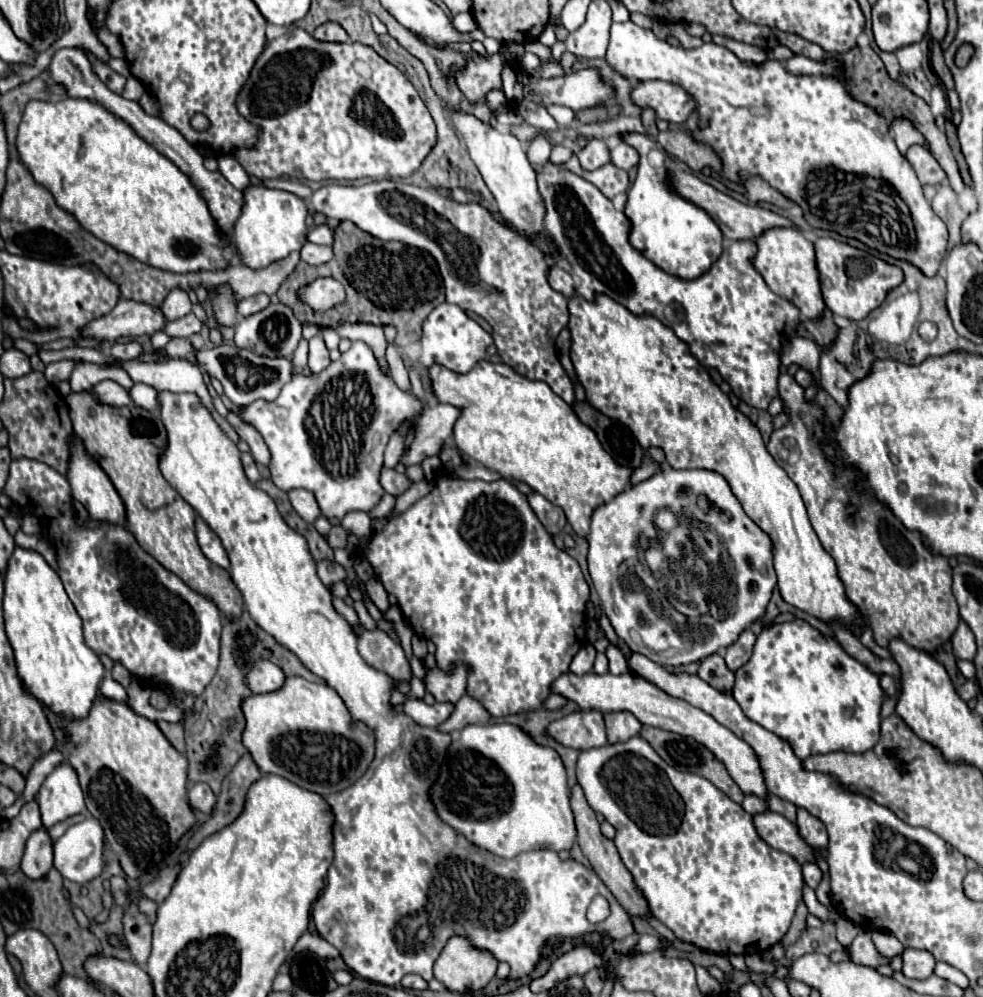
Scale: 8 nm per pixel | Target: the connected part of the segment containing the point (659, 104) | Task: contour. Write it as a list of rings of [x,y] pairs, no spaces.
[[[653,80],[653,82],[637,82],[631,90],[631,100],[641,110],[651,108],[657,120],[665,120],[669,124],[681,124],[695,110],[695,102],[683,88]]]

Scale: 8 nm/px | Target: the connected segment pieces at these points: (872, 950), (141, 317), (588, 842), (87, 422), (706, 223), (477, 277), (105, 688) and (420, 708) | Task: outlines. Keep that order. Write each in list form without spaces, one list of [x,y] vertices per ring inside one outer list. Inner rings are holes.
[[[861,930],[857,934],[857,938],[853,940],[849,952],[833,952],[829,956],[833,962],[853,962],[853,964],[861,964],[861,966],[869,966],[869,968],[877,968],[877,966],[887,966],[891,960],[885,958],[873,944],[871,940],[870,930]]]
[[[119,300],[117,306],[89,324],[81,328],[83,338],[97,338],[97,340],[117,340],[125,336],[143,336],[155,334],[165,326],[165,318],[161,308],[133,302],[133,300]]]
[[[575,784],[571,788],[571,810],[575,814],[575,826],[577,826],[577,842],[583,850],[583,854],[589,858],[593,870],[597,872],[597,876],[603,880],[603,884],[611,890],[611,894],[617,898],[617,902],[633,916],[639,916],[639,918],[645,918],[647,916],[647,902],[639,896],[637,888],[635,888],[635,882],[629,874],[629,870],[623,866],[619,854],[617,854],[617,848],[611,840],[607,840],[601,830],[599,830],[599,822],[595,818],[595,812],[591,810],[591,806],[587,804],[585,800],[585,794],[583,794],[583,788],[579,784]]]
[[[89,390],[71,392],[67,396],[67,406],[75,436],[83,442],[85,452],[99,462],[123,498],[127,510],[127,530],[133,532],[141,548],[145,548],[145,552],[149,552],[149,556],[153,556],[163,568],[177,574],[191,590],[209,596],[223,616],[239,616],[243,608],[241,592],[223,568],[203,556],[195,538],[195,510],[159,472],[157,460],[165,448],[165,428],[159,414],[143,408],[139,410],[137,406],[115,408],[101,404]]]
[[[627,132],[621,134],[619,138],[625,140],[629,146],[633,146],[641,156],[639,174],[627,192],[627,204],[625,204],[625,216],[631,222],[629,244],[667,274],[673,274],[683,280],[699,278],[711,268],[711,264],[721,254],[721,242],[723,242],[721,230],[705,210],[683,200],[665,186],[669,162],[657,142],[649,140],[649,136],[639,132]],[[653,152],[659,152],[663,158],[663,162],[657,166],[649,158]]]
[[[385,178],[363,186],[327,184],[313,194],[311,206],[327,218],[357,224],[373,238],[397,240],[429,252],[437,260],[447,302],[475,312],[491,324],[501,360],[517,374],[549,384],[569,406],[575,404],[573,384],[555,350],[555,338],[569,320],[567,298],[547,284],[547,256],[511,228],[495,222],[483,206],[457,204],[435,190]]]
[[[109,674],[105,676],[105,680],[101,682],[101,688],[99,688],[99,692],[101,692],[101,698],[107,698],[107,700],[125,700],[127,698],[127,692],[125,692],[125,688],[119,684],[119,682],[115,682]]]
[[[411,698],[405,702],[405,714],[409,718],[413,718],[419,726],[431,726],[431,728],[437,728],[439,724],[443,724],[451,712],[453,712],[453,704],[447,704],[447,702],[439,702],[439,706],[429,706],[425,704],[423,700],[417,700],[417,698]]]

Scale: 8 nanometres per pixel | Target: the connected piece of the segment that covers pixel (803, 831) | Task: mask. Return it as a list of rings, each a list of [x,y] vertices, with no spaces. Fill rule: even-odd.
[[[803,808],[797,810],[797,820],[795,820],[795,824],[797,824],[799,836],[801,836],[807,844],[811,844],[811,846],[815,846],[815,848],[821,848],[821,846],[827,844],[827,832],[825,832],[823,822],[817,820],[815,816],[811,816],[807,810],[803,810]]]

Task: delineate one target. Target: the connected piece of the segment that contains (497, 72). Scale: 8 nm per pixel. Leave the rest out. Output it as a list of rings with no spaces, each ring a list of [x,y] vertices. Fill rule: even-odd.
[[[475,52],[467,54],[467,68],[459,72],[457,68],[451,70],[457,78],[457,86],[469,100],[483,100],[485,92],[491,88],[501,88],[501,68],[503,68],[501,54],[493,54],[491,58],[481,58]]]

